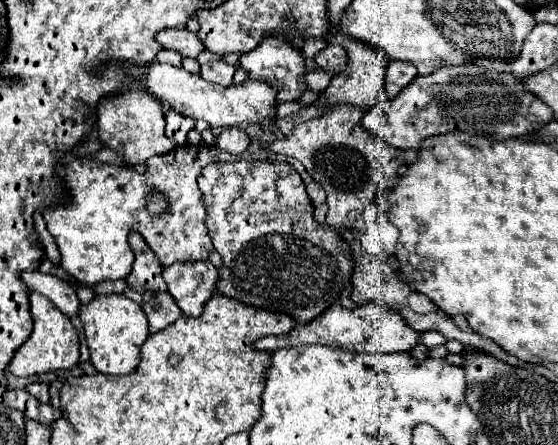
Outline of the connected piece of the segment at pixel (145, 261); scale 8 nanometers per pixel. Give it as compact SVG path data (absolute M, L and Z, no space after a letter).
M131 231L129 243L131 243L133 253L135 253L135 263L133 263L133 271L125 279L127 287L131 287L131 289L135 289L139 293L141 291L157 293L157 291L167 289L165 281L161 277L163 267L161 267L159 259L155 257L155 253L145 243L145 239L137 231Z

